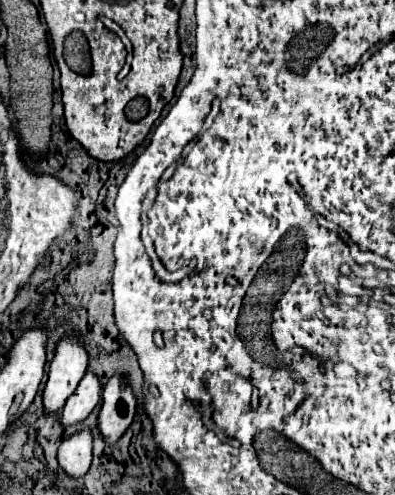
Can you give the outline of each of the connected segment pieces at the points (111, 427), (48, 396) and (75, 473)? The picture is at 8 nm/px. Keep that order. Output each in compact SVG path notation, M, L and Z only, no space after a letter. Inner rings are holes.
M114 375L102 393L102 409L98 415L98 431L108 447L116 445L116 441L126 433L132 423L136 411L136 397L128 381L120 375Z
M76 337L62 339L56 347L56 357L50 363L48 383L44 387L44 409L50 415L58 415L68 397L76 391L88 369L88 353L76 341Z
M80 431L62 441L58 449L58 463L60 469L72 477L80 479L88 473L92 463L92 435L90 431Z

